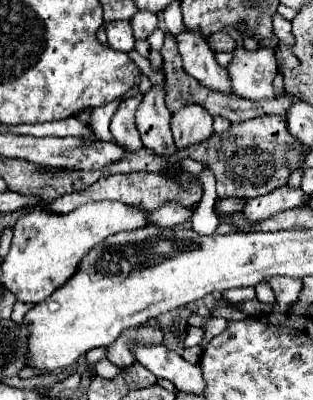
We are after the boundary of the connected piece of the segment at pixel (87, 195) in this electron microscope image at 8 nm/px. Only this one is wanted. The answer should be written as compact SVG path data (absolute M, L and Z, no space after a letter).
M118 173L118 175L110 175L110 177L98 179L94 185L90 185L84 191L64 195L62 199L54 199L54 203L50 203L50 207L46 207L46 209L50 213L64 215L64 213L70 213L70 211L74 211L76 207L80 207L84 203L92 203L92 201L120 201L120 203L126 203L130 207L138 207L138 209L150 213L154 209L160 209L166 203L178 203L182 207L194 207L200 199L202 199L200 181L194 181L188 189L182 189L174 175L164 175L164 173Z

